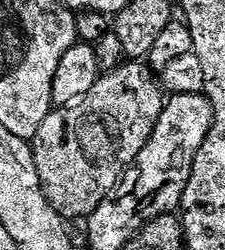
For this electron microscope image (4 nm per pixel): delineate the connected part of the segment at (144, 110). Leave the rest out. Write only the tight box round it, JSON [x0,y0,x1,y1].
[31,62,166,222]

